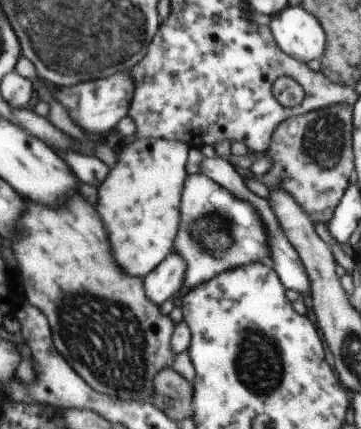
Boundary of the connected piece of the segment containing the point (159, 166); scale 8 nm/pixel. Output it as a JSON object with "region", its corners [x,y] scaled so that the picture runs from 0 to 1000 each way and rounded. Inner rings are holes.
{"region":[[[382,324],[352,329],[352,340],[324,368],[321,385],[307,389],[302,408],[271,436],[274,466],[269,485],[285,503],[285,522],[296,522],[305,587],[319,592],[316,606],[327,625],[355,643],[399,650],[479,587],[482,557],[499,522],[499,459],[512,420],[521,357],[529,340],[504,329],[454,324]]]}

